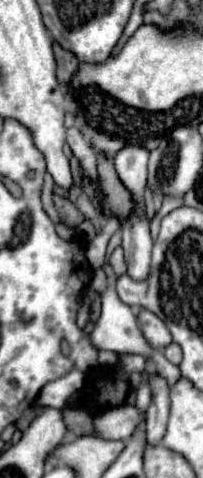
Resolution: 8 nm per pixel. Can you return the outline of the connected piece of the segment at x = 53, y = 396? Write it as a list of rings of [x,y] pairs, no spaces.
[[[71,370],[67,376],[61,376],[49,384],[45,384],[41,394],[37,396],[37,404],[61,408],[61,406],[65,406],[65,402],[61,402],[61,400],[65,400],[71,392],[81,390],[81,386],[83,386],[83,374],[79,370]]]

